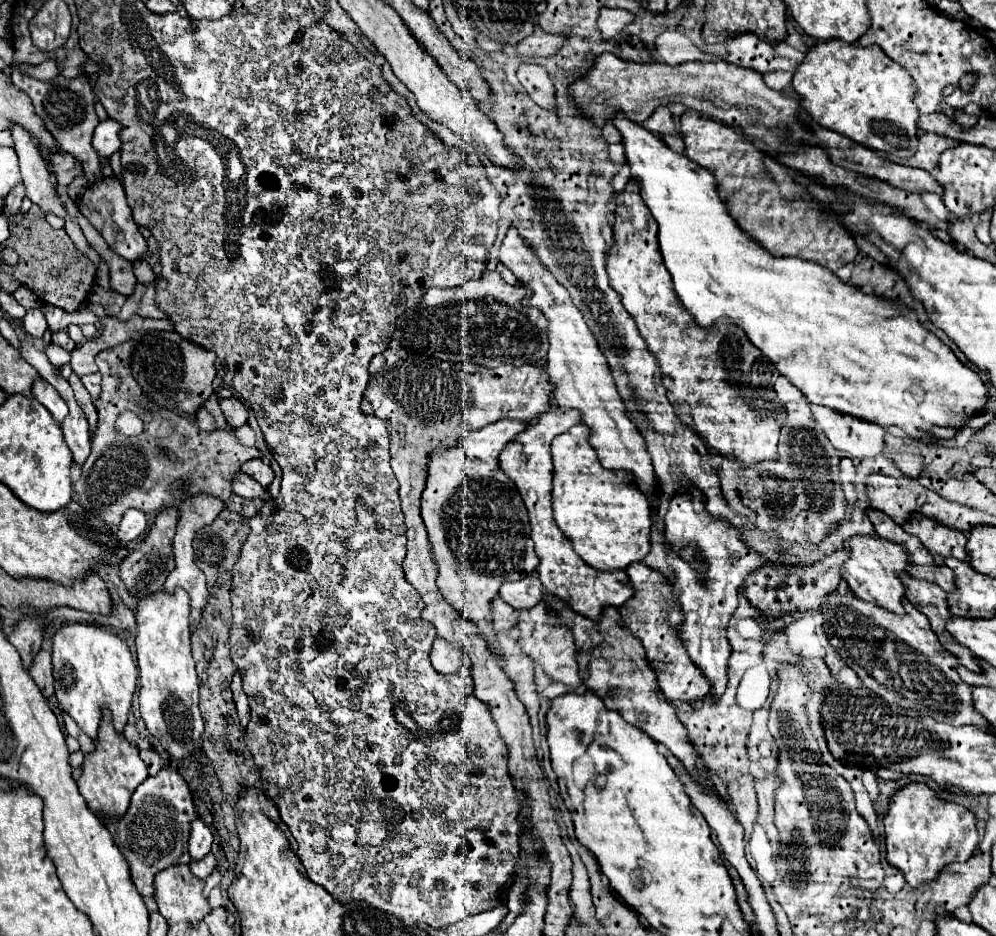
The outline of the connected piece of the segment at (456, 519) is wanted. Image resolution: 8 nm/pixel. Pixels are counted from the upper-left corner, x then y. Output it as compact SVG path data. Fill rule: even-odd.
M499 420L475 430L457 446L431 452L421 500L421 516L429 532L433 562L439 570L437 586L449 604L477 624L479 634L495 654L499 646L495 644L495 630L489 622L489 602L497 596L503 582L515 582L531 574L537 568L539 558L533 550L527 508L515 484L503 474L475 474L475 466L471 466L469 472L469 462L479 460L497 464L505 444L525 428L527 424L517 420Z

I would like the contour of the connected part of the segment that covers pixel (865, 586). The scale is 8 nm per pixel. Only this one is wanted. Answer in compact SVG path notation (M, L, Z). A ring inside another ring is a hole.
M853 536L845 542L845 546L851 550L851 558L843 564L841 574L843 580L847 580L847 584L851 586L851 590L865 602L877 604L893 614L905 616L905 586L901 584L901 576L907 574L909 552L879 536Z

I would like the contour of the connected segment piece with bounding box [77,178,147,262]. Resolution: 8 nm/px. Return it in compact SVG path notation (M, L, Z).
M105 178L99 184L93 184L85 190L85 194L77 200L81 214L103 234L103 238L107 240L107 244L111 246L111 250L119 256L123 256L129 262L137 262L145 256L147 252L147 242L139 232L139 226L135 224L133 216L131 216L131 208L127 206L127 198L125 198L125 190L123 184L117 178Z

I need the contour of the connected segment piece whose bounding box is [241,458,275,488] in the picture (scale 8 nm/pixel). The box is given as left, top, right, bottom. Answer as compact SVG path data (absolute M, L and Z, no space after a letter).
M255 458L255 460L249 460L243 464L241 468L245 474L249 474L251 478L255 478L263 488L269 488L273 478L275 478L275 472L269 464L265 464L261 458Z

